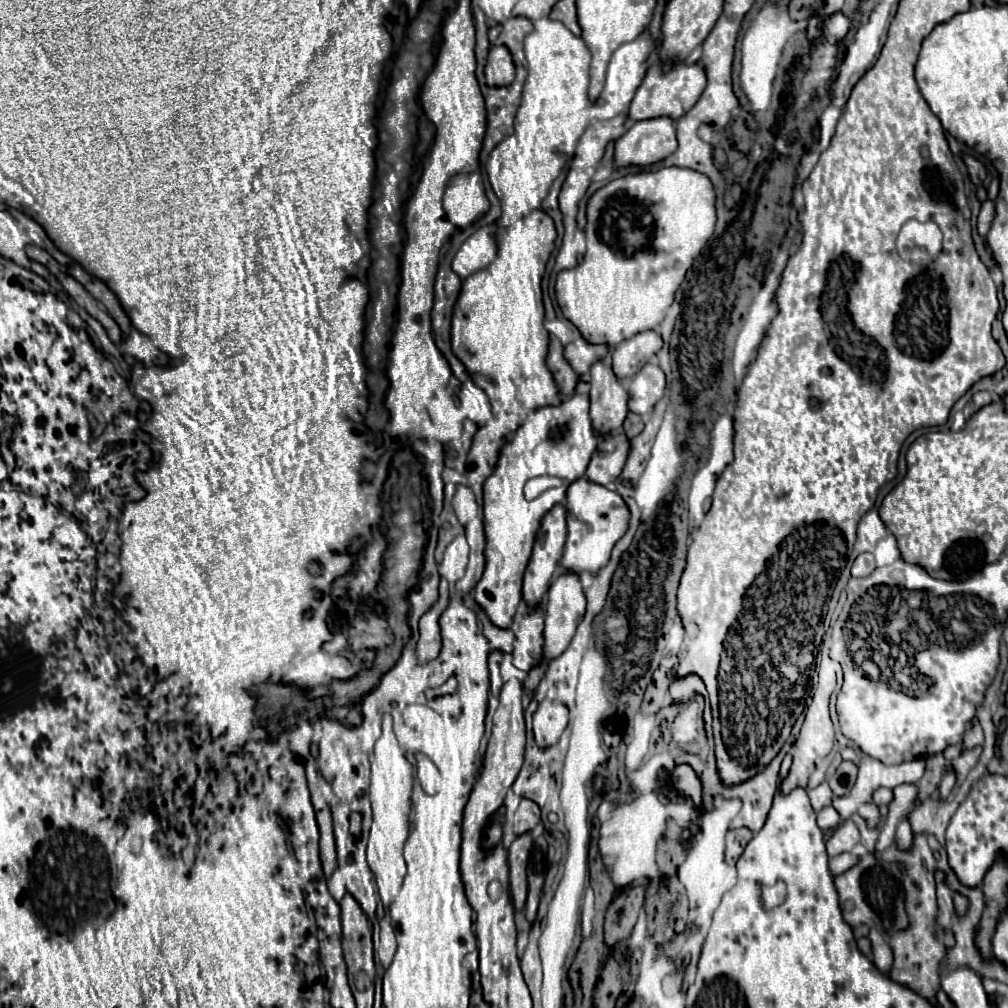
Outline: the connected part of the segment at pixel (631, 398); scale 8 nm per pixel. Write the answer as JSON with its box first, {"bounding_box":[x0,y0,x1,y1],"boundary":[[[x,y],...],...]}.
{"bounding_box":[626,365,666,415],"boundary":[[[644,365],[626,385],[628,409],[638,415],[652,413],[654,405],[664,397],[666,379],[658,365]]]}

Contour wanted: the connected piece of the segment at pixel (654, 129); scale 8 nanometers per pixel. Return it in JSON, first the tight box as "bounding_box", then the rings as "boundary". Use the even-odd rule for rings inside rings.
{"bounding_box":[614,117,676,167],"boundary":[[[670,117],[636,121],[614,145],[616,167],[648,167],[676,151],[676,129]]]}

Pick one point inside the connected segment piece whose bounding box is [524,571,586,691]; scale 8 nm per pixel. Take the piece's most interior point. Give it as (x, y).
(565, 607)

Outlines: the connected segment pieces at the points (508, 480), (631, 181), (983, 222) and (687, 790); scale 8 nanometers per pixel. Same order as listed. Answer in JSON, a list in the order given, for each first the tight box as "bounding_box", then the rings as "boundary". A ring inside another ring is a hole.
[{"bounding_box":[474,395,596,629],"boundary":[[[574,395],[572,399],[564,401],[558,407],[542,407],[538,409],[526,425],[522,425],[512,439],[502,447],[500,451],[500,459],[498,465],[494,469],[494,473],[486,479],[484,483],[484,535],[486,535],[486,569],[482,579],[478,581],[476,589],[474,589],[474,599],[476,603],[484,609],[484,613],[488,613],[488,619],[500,627],[500,629],[510,629],[512,619],[516,615],[516,609],[522,601],[522,575],[526,571],[530,553],[532,553],[532,545],[534,545],[534,537],[536,531],[540,527],[542,515],[546,515],[556,503],[560,503],[564,499],[566,487],[580,479],[588,467],[588,461],[596,449],[596,435],[592,429],[592,421],[588,415],[588,407],[590,407],[590,399],[588,395]],[[542,475],[550,475],[550,477],[558,477],[564,481],[562,487],[556,489],[548,489],[544,491],[540,497],[528,501],[524,497],[524,485],[528,479],[534,477],[542,477]]]},{"bounding_box":[556,167,716,345],"boundary":[[[664,167],[664,169],[658,169],[658,171],[640,171],[640,173],[626,175],[622,179],[610,181],[608,185],[598,189],[588,201],[588,223],[586,223],[586,229],[584,229],[588,249],[586,249],[584,261],[578,267],[574,267],[574,269],[566,269],[566,271],[558,273],[558,279],[556,279],[556,301],[558,301],[558,307],[562,309],[562,315],[578,327],[580,335],[588,343],[618,345],[620,341],[626,341],[628,337],[634,337],[636,333],[642,333],[642,331],[648,331],[648,329],[656,329],[664,321],[666,309],[672,305],[674,293],[680,287],[680,283],[684,281],[684,275],[690,269],[692,261],[698,257],[698,253],[704,249],[704,245],[712,237],[714,225],[716,225],[716,193],[714,193],[714,187],[712,187],[710,179],[706,175],[702,175],[702,173],[696,173],[692,169],[682,169],[682,167]]]},{"bounding_box":[978,201,994,237],"boundary":[[[986,201],[986,203],[982,203],[980,215],[978,215],[978,235],[980,237],[984,237],[988,233],[992,219],[994,219],[994,203]]]},{"bounding_box":[672,765,702,805],"boundary":[[[678,765],[672,775],[674,775],[674,781],[676,781],[674,785],[676,785],[684,795],[692,797],[692,801],[694,801],[696,805],[700,805],[702,793],[700,793],[700,781],[698,781],[696,773],[694,773],[688,765]]]}]

